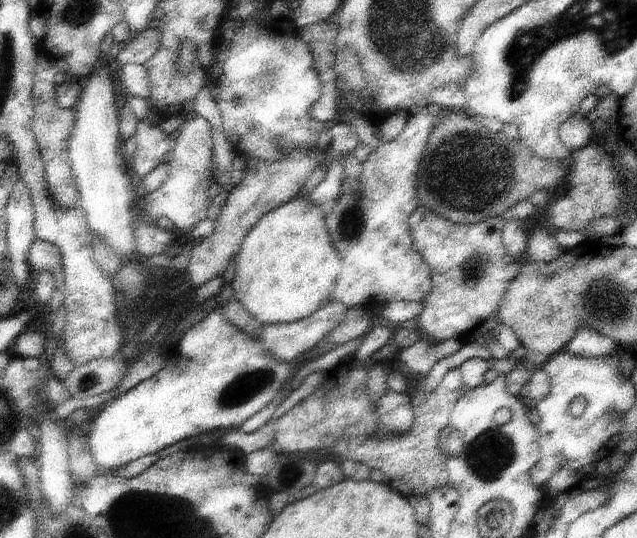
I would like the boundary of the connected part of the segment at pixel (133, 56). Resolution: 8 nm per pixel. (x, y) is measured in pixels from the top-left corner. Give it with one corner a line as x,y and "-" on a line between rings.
157,27
155,29
145,29
141,33
133,33
127,41
125,41
125,47
119,51
117,55
117,65
125,65
125,63
135,63
135,65
141,65
151,59
157,49
159,49
159,31

